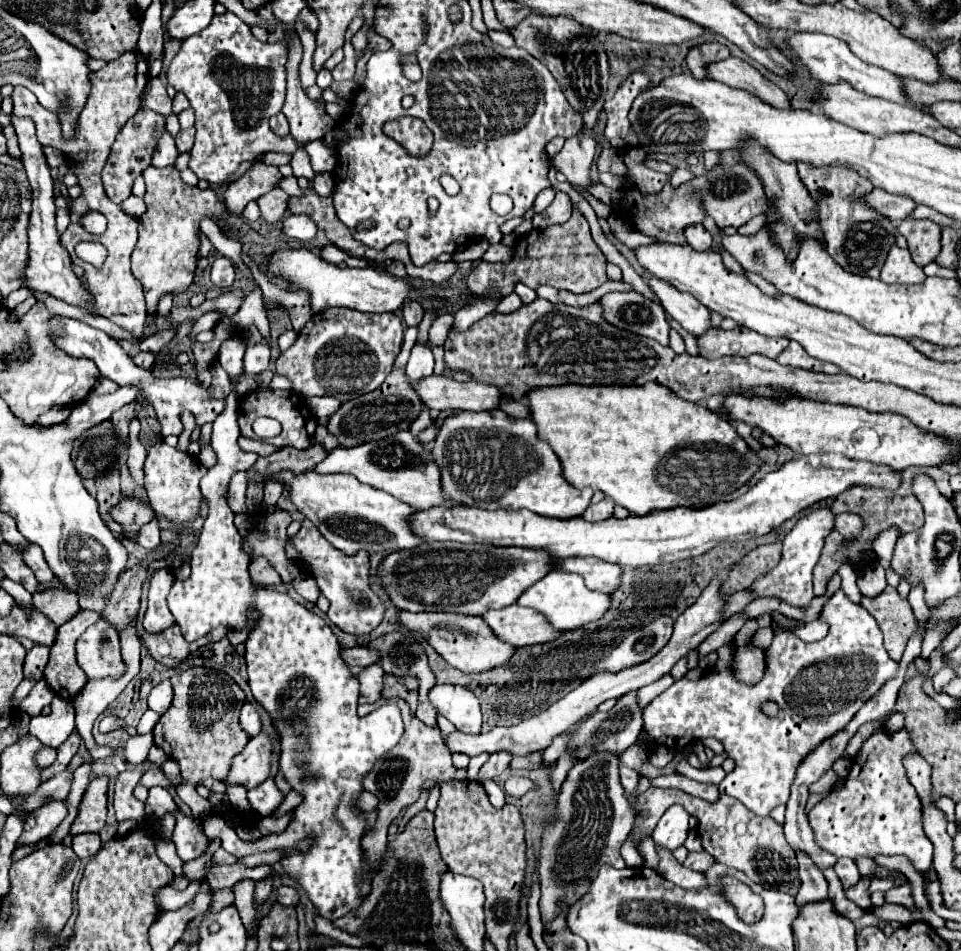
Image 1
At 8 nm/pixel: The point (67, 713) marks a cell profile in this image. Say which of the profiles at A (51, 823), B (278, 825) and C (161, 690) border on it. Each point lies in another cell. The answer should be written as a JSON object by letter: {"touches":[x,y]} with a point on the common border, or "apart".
{"A":"apart","B":"apart","C":"apart"}

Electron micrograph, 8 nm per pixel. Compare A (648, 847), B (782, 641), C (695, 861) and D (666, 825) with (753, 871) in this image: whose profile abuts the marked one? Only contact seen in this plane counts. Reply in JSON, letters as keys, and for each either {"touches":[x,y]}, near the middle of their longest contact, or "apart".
{"A":{"touches":[642,837]},"B":{"touches":[745,805]},"C":{"touches":[711,854]},"D":{"touches":[665,811]}}

